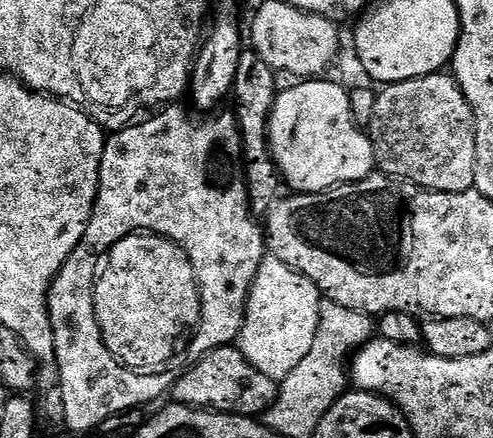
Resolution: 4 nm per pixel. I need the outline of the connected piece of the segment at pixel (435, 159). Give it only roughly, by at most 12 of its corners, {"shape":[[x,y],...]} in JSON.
{"shape":[[450,74],[385,85],[376,168],[429,192],[476,178],[476,122]]}

